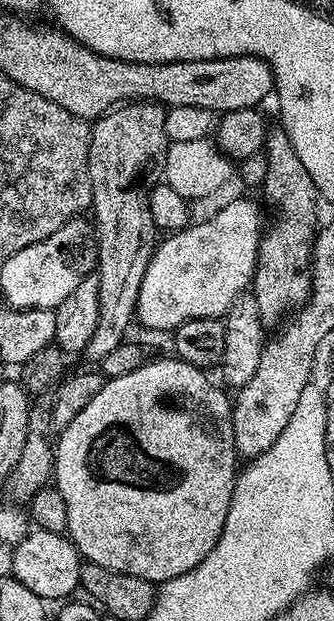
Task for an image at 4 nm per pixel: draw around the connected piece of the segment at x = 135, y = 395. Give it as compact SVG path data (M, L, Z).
M177 356L147 360L140 368L128 372L128 376L116 376L103 381L100 392L88 400L84 412L72 420L72 424L61 427L56 438L54 452L53 481L58 487L60 496L64 496L64 505L68 507L68 537L78 549L85 561L95 562L104 568L112 568L116 572L124 572L132 576L140 576L144 580L161 584L176 576L184 576L184 572L192 572L208 552L220 540L220 532L224 528L224 520L228 520L228 508L232 500L232 492L236 481L234 470L234 433L232 432L232 402L227 391L217 381L209 378L207 371L201 366L193 366Z

